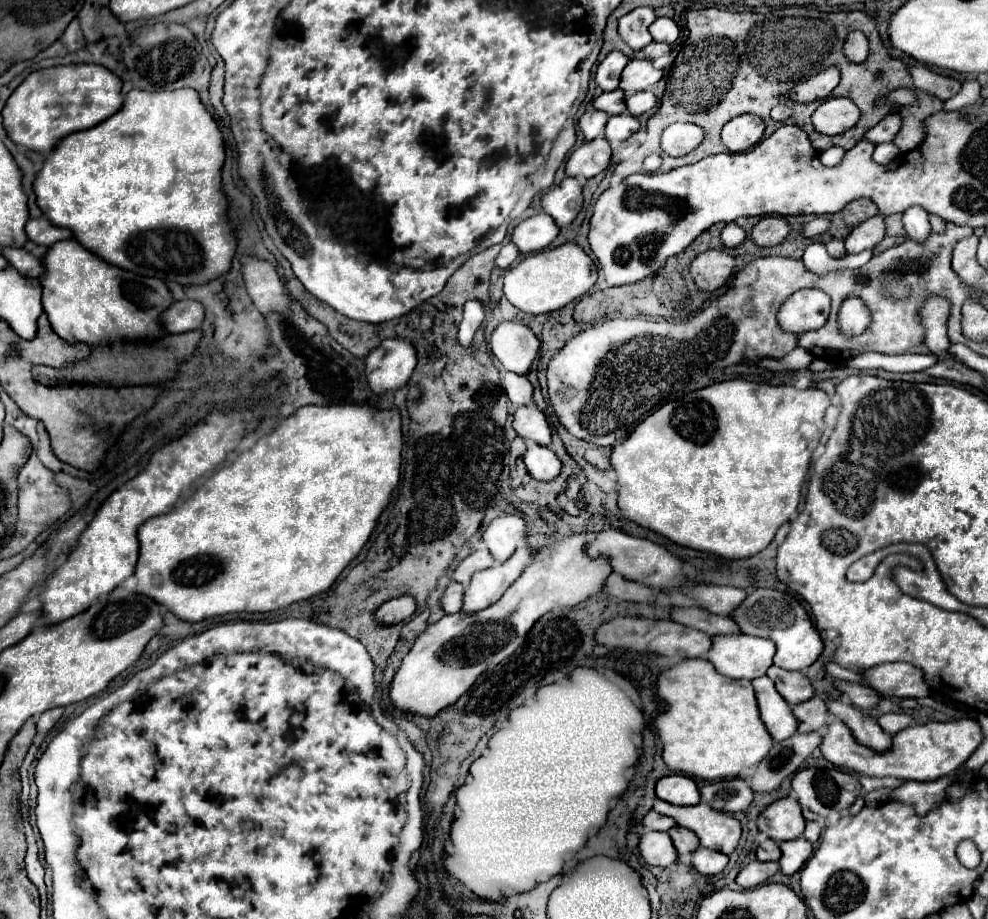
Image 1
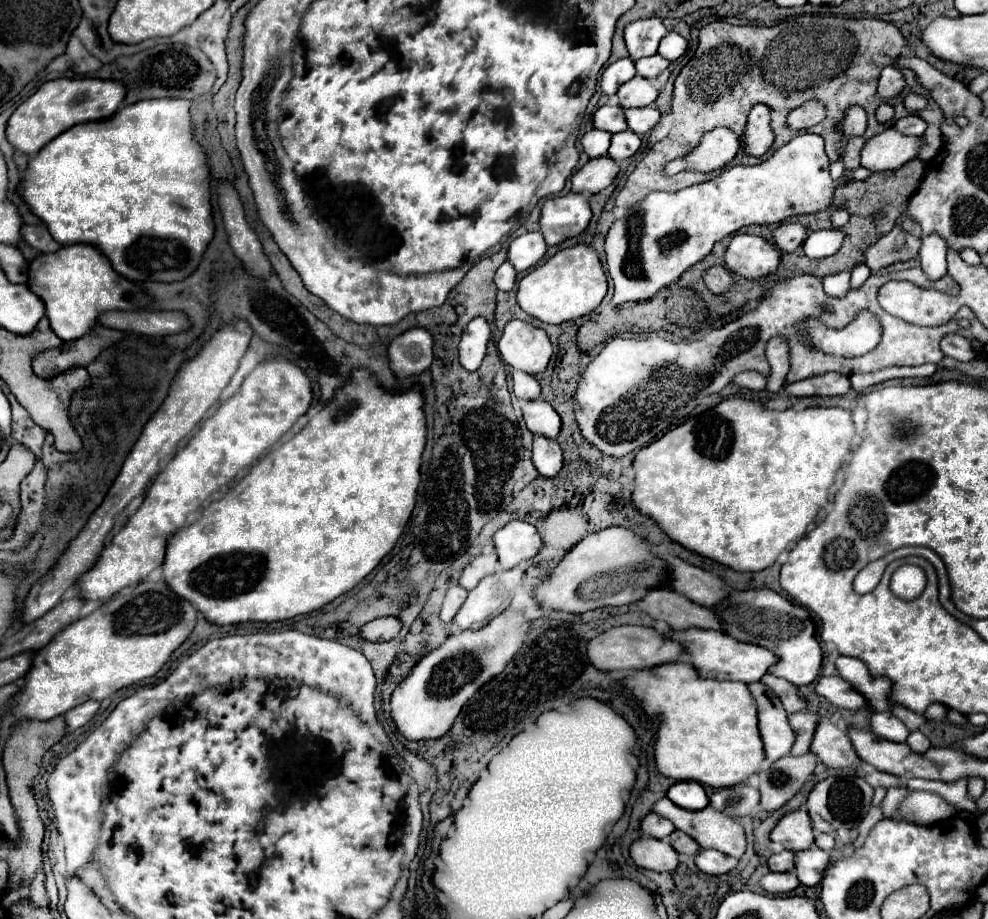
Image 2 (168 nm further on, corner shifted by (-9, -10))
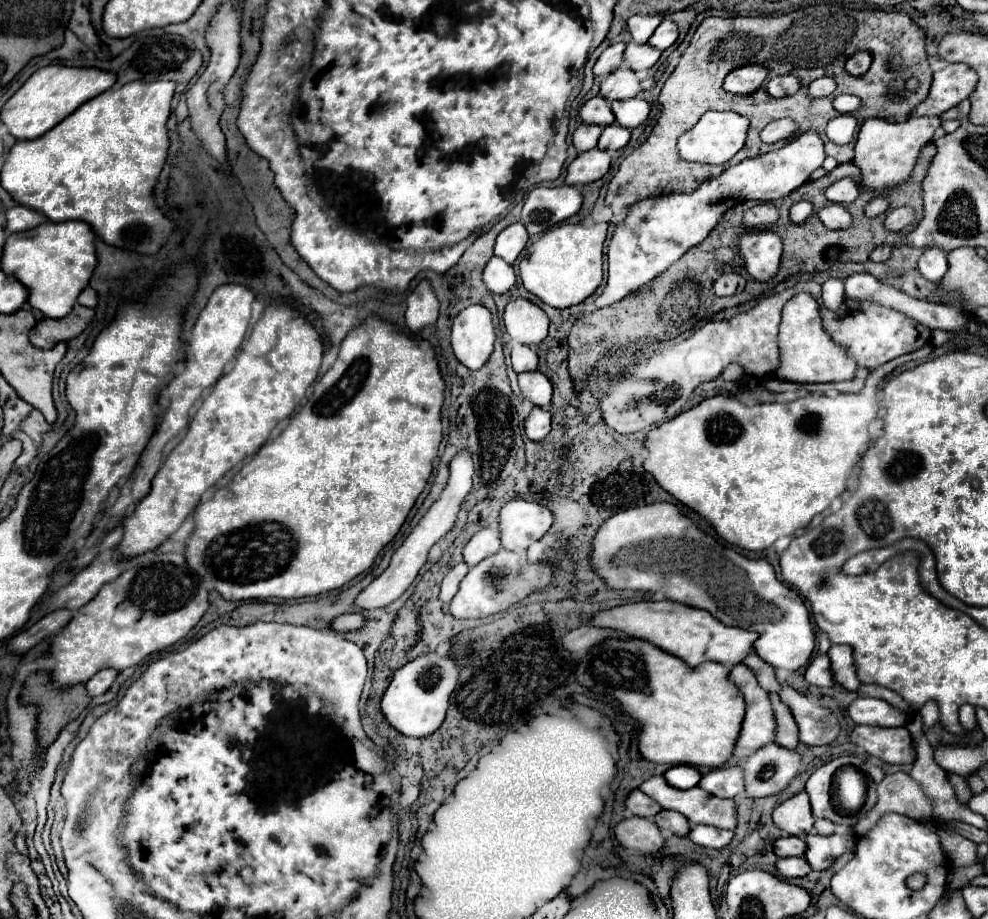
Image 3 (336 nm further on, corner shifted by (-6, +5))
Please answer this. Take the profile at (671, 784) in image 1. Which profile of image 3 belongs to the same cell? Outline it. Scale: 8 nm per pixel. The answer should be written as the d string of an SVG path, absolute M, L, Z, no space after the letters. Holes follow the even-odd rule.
M676 765L676 767L670 767L666 773L664 773L668 785L676 787L676 789L692 789L700 783L700 771L696 767L690 767L690 765Z

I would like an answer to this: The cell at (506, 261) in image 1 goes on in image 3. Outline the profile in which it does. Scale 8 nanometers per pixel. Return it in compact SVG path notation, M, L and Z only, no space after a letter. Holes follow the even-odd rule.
M496 255L488 261L482 277L484 277L484 283L486 283L488 291L492 291L492 293L506 293L516 283L514 269Z

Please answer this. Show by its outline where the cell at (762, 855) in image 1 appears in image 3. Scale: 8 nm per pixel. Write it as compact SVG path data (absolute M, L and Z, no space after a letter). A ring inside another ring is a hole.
M780 837L774 841L774 853L778 857L802 855L804 849L806 849L806 843L800 837Z

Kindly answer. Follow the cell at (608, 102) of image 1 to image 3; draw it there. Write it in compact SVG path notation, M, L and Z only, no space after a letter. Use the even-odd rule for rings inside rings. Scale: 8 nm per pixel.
M596 95L596 97L592 97L590 101L586 101L582 105L580 119L584 123L596 123L596 125L606 127L606 125L612 125L614 123L614 113L610 109L610 103L604 97Z

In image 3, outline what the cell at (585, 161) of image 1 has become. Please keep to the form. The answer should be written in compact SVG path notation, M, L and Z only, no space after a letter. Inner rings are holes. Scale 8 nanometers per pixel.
M590 149L578 153L578 157L566 169L566 183L568 185L588 185L604 177L610 169L610 153L600 149Z

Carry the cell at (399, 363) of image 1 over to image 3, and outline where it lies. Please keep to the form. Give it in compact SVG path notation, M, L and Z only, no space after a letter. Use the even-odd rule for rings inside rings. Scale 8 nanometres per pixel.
M422 281L410 295L406 307L406 327L412 335L418 335L424 327L434 325L438 319L438 299L428 281Z

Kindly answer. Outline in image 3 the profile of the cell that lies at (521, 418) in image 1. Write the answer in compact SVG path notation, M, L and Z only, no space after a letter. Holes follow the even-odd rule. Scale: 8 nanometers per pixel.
M530 371L530 373L520 373L518 383L522 389L522 395L536 407L548 409L552 403L552 385L548 377L544 377L540 371Z

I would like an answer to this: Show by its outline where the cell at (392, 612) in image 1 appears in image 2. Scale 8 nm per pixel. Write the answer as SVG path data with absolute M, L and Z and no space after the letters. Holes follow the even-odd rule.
M387 616L387 618L377 618L373 622L367 622L361 626L359 630L359 636L363 640L369 640L369 642L387 642L391 638L397 636L401 628L401 622L395 620L393 616Z

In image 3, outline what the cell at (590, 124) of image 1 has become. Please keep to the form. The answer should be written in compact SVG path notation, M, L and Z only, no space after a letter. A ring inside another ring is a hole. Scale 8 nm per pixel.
M580 123L580 127L574 131L572 135L572 143L578 151L590 151L598 145L602 127L600 125L588 125L588 123Z

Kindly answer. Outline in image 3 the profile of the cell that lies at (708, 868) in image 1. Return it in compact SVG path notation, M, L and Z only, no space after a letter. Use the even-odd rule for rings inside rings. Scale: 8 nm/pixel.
M696 825L690 833L688 833L690 841L694 841L696 845L702 847L710 847L710 849L724 849L730 845L734 833L726 831L726 829L716 829L710 825Z

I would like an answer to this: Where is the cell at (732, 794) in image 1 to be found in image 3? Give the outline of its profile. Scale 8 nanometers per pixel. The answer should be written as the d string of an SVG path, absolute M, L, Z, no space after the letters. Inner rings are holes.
M726 765L706 773L698 785L714 797L732 799L736 795L744 795L744 773L738 765Z

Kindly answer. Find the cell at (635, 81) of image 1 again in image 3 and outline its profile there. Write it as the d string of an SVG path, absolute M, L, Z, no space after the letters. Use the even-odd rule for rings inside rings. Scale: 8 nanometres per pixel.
M620 67L608 77L604 77L600 85L600 95L606 97L608 101L630 99L630 97L636 97L640 91L642 91L642 81L632 69L626 69L626 67Z

